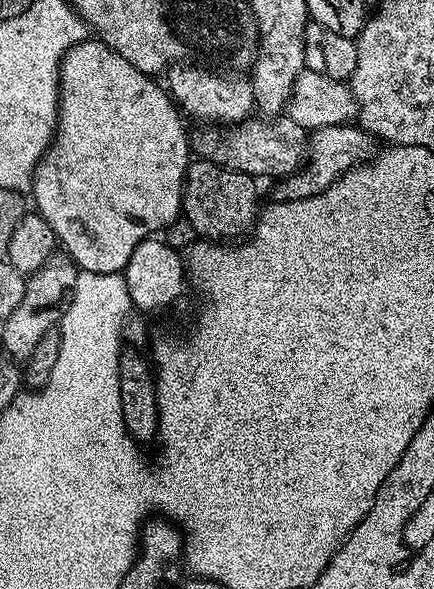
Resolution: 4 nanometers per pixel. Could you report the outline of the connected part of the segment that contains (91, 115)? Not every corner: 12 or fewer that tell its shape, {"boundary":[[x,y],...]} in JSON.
{"boundary":[[99,40],[60,65],[30,197],[77,270],[182,213],[185,118]]}

